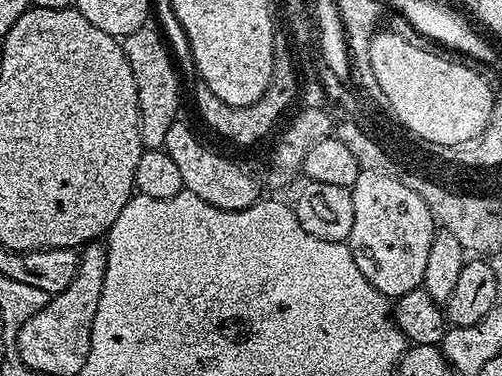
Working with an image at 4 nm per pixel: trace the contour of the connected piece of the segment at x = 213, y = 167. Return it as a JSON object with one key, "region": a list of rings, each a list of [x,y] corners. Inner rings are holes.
{"region":[[[179,119],[172,127],[168,127],[168,139],[165,150],[172,155],[172,160],[180,170],[180,179],[185,192],[200,195],[204,203],[212,203],[212,207],[220,207],[224,211],[244,211],[260,200],[258,185],[254,177],[246,169],[241,169],[234,161],[229,161],[222,153],[209,149],[192,130]]]}

